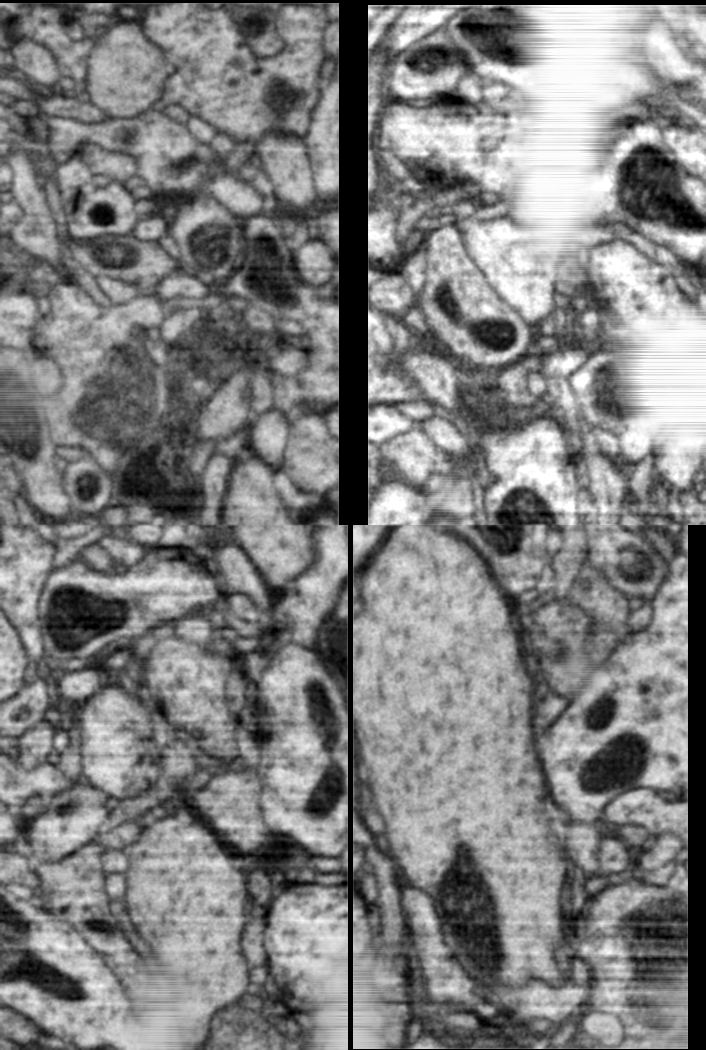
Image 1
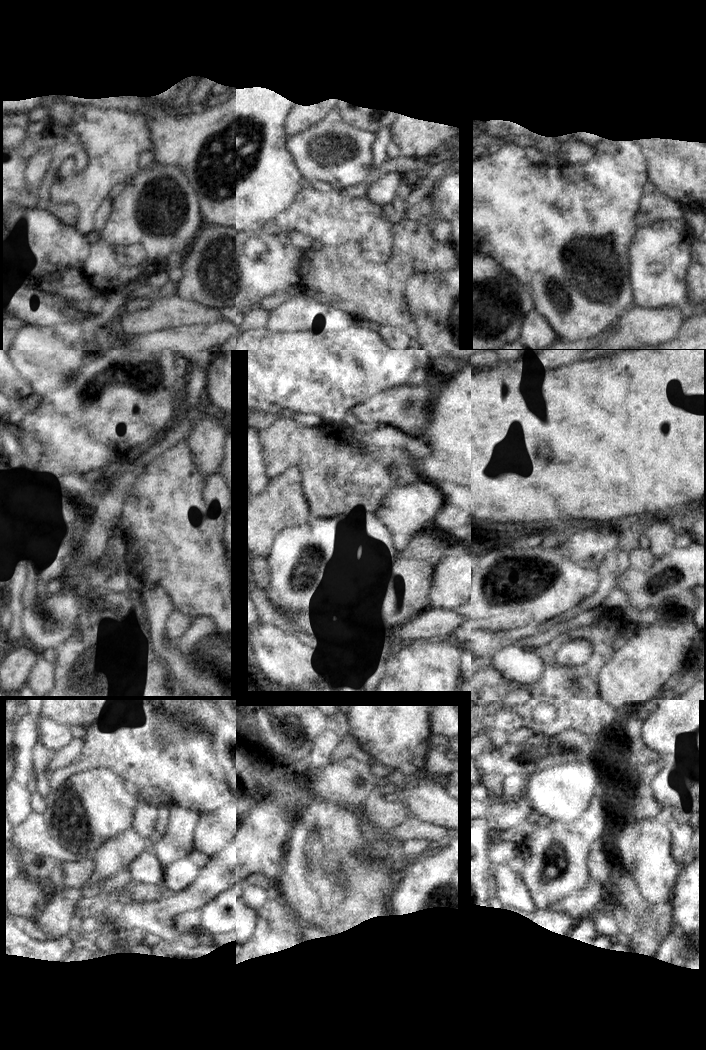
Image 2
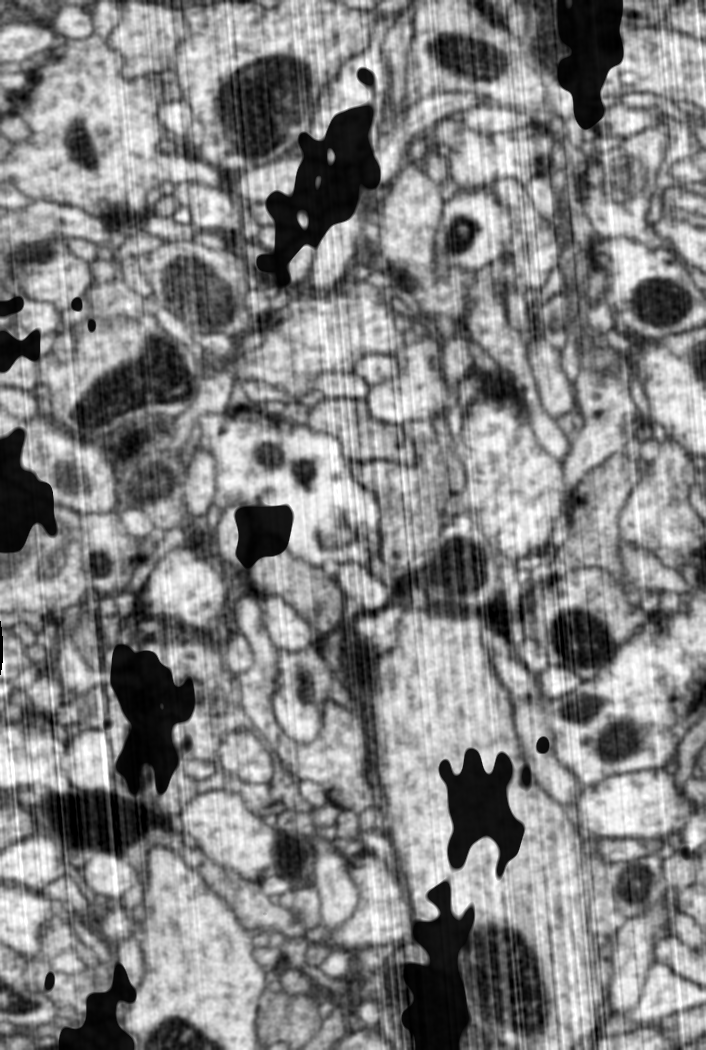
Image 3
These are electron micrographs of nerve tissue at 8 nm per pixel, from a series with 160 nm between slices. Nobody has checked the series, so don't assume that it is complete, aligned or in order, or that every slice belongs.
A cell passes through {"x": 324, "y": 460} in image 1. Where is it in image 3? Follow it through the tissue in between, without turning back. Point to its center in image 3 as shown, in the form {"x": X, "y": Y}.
{"x": 363, "y": 439}

